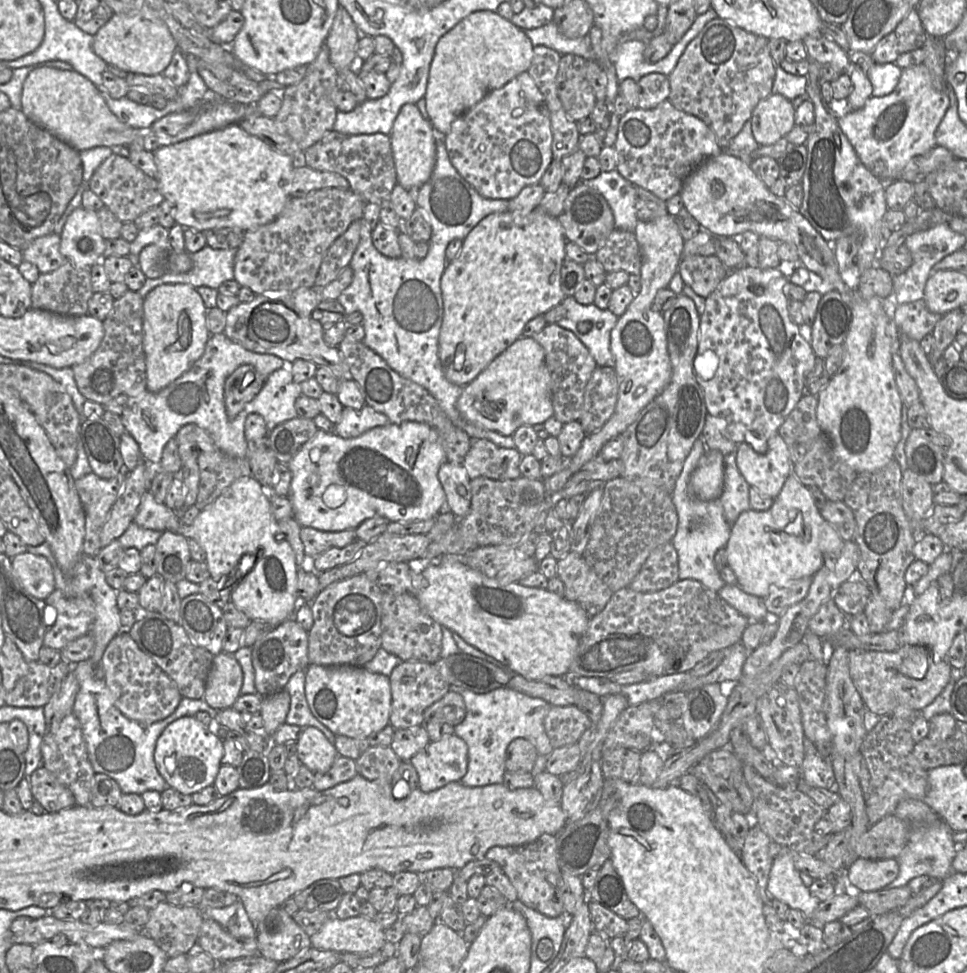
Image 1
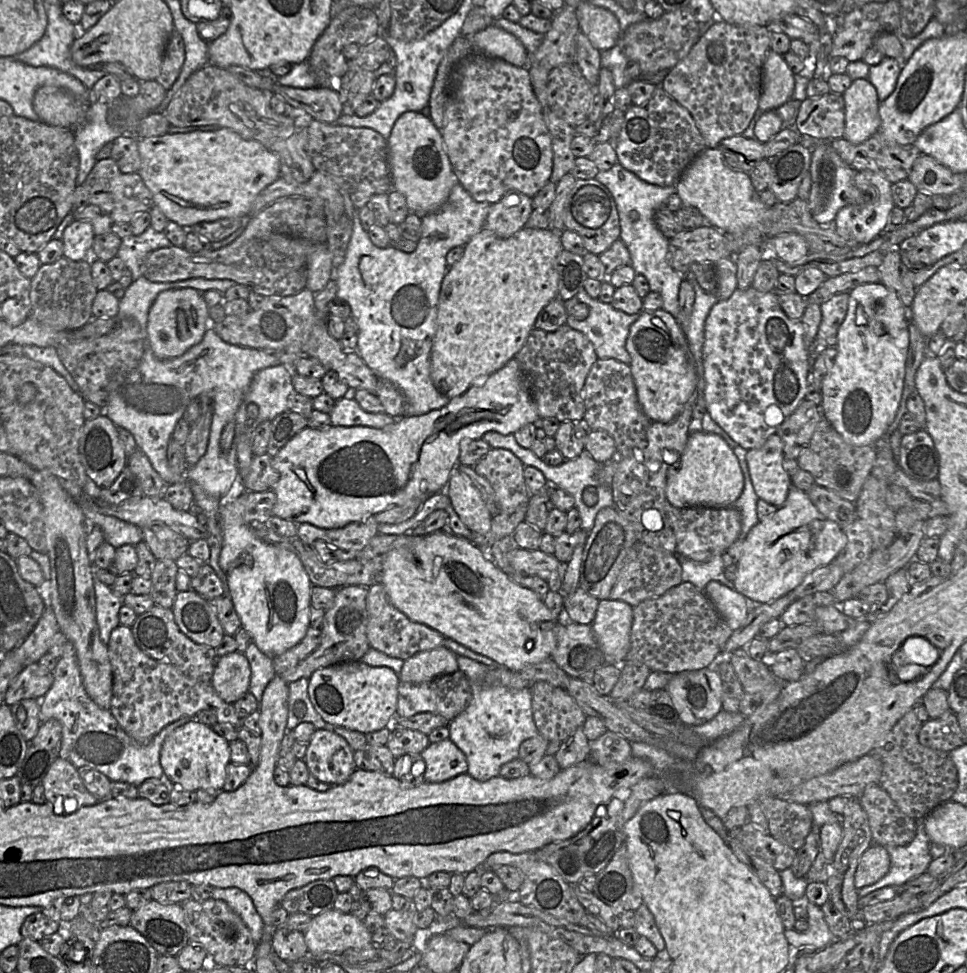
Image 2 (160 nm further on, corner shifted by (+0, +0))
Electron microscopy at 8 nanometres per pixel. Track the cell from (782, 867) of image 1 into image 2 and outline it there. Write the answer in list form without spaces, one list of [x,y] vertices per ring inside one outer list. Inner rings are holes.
[[[805,900],[808,913],[808,929],[805,932],[798,932],[794,928],[785,929],[784,935],[790,945],[797,948],[804,946],[815,946],[822,949],[838,939],[831,933],[822,909]]]

